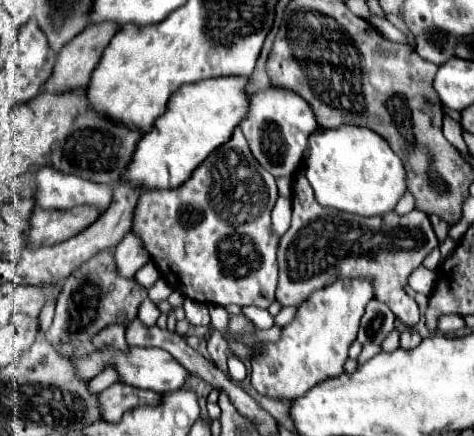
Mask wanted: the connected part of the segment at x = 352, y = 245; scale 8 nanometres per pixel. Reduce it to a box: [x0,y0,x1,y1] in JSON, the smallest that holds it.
[277,149,439,327]

